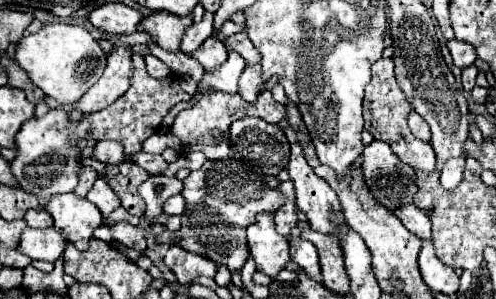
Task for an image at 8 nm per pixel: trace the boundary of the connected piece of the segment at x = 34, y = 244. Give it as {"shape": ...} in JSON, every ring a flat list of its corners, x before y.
{"shape":[[26,227,20,237,18,251,30,259,44,259,54,263,66,247,66,239,56,229,32,229]]}

